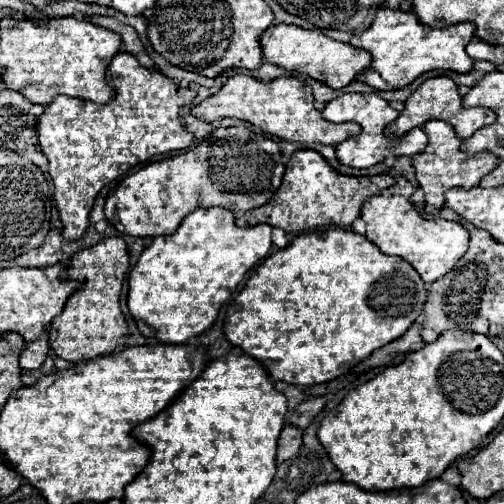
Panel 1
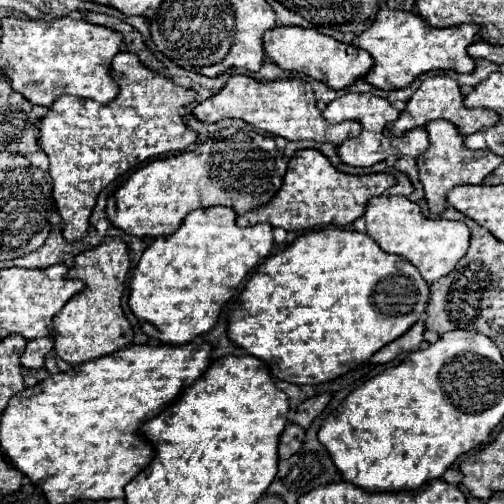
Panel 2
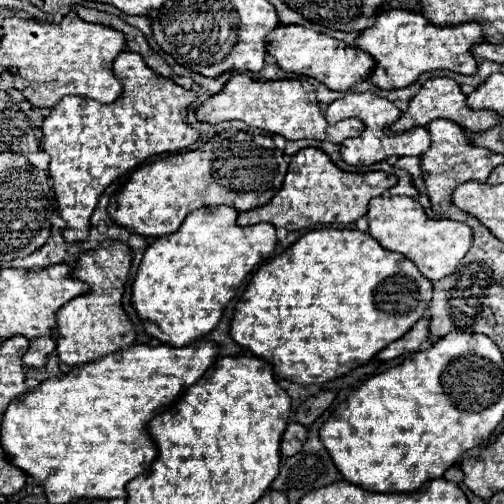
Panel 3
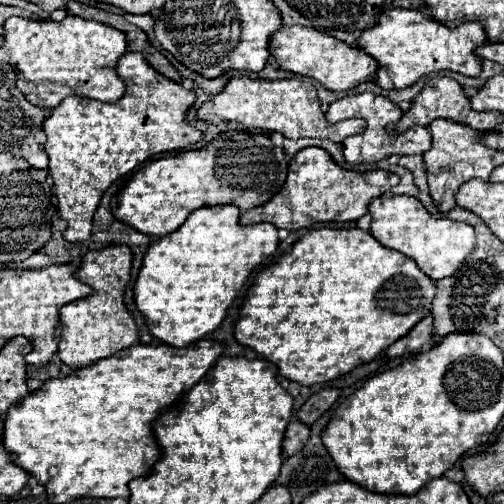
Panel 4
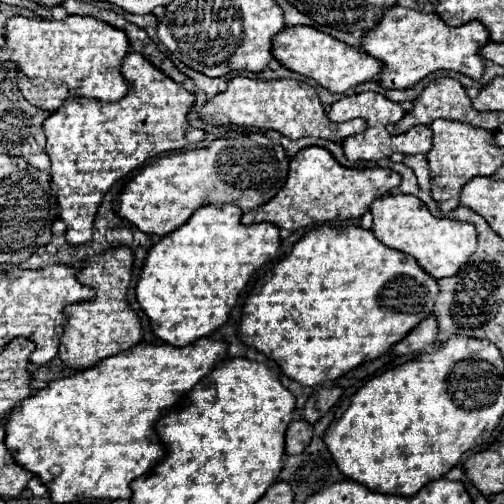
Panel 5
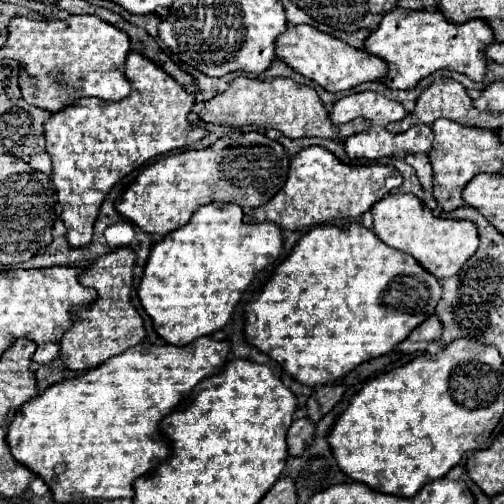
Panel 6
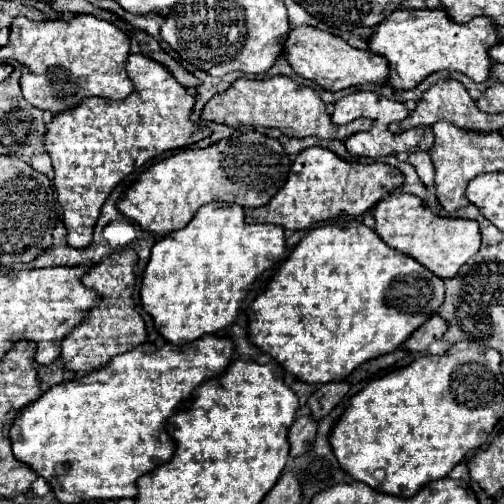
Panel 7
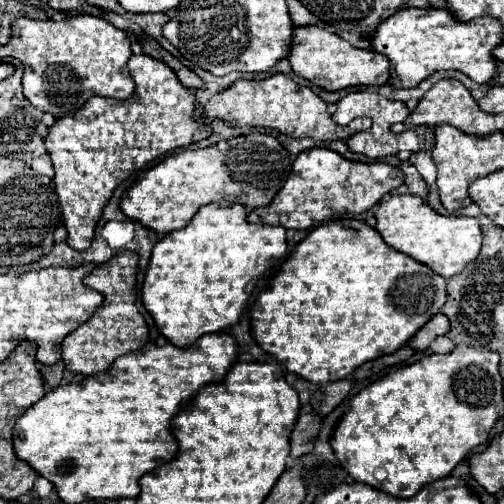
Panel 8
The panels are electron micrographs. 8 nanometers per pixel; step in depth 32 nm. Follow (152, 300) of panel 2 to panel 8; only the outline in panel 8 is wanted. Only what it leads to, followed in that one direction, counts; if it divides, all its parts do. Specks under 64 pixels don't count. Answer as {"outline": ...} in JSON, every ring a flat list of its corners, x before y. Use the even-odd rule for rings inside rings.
{"outline":[[228,202,202,206,186,228,166,234,152,248,152,258,142,284,142,304,154,318,158,330,172,344,194,344,204,334,220,332,238,322,238,316,244,310,244,304,252,294,256,280,266,270,272,270,282,264,282,260,286,258,286,248,286,230,280,226,246,222,244,206]]}

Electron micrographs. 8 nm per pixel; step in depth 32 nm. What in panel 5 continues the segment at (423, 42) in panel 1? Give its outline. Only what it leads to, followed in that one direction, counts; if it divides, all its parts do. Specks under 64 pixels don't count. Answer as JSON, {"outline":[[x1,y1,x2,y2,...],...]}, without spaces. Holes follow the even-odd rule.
{"outline":[[392,6,384,12,378,26,362,36,362,50,382,62,382,72,378,76,382,88,404,90,436,70,454,70,478,80,484,72,480,48,488,42,488,30,476,20,452,28,436,14]]}

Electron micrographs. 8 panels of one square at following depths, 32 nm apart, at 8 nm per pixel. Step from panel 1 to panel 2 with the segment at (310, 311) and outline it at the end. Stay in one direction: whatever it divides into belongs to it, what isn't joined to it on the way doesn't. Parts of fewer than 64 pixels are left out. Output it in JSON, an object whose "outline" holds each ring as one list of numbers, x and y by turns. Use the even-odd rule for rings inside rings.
{"outline":[[344,228,310,230,310,232,302,234,302,236,298,236,288,248,284,248,278,254,272,254,268,260,264,260,264,264,258,266,258,270,252,274,246,288,238,296,236,304,230,308,230,314,228,314,228,338,236,346,244,348,248,354,260,358,270,368,270,374,274,378,278,378,278,380,292,382,292,384,322,384,322,382,328,382,328,380,334,380,334,378,346,374,352,368,358,368,374,352,378,352,380,348,384,348,392,340,400,338,424,314,424,308,428,304,428,296,430,296,430,288,422,280,420,272,408,260,404,260,402,256,384,252,368,234,360,234,356,230,344,230]]}

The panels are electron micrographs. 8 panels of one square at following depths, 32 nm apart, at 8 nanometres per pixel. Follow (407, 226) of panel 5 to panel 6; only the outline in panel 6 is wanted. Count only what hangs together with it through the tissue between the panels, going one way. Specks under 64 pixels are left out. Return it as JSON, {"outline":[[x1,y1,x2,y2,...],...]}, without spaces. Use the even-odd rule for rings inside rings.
{"outline":[[388,194,374,202,370,212,374,216,374,234,390,248,412,254,420,266,434,274,438,280,454,276,478,248,478,232,472,222,436,218,414,194]]}

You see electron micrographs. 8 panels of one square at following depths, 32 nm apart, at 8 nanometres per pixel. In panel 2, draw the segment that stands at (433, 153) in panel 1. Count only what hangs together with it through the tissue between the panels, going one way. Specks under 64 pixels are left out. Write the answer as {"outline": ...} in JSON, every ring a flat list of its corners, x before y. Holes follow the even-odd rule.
{"outline":[[432,120,424,128,430,136,430,146,420,158,416,158,418,178,424,186,428,210,432,214,440,214,448,206,448,202,446,202,448,190,452,190,454,186,462,186,462,184,480,184,500,164,500,156,496,156,492,152,484,152,484,150,472,152,472,150,464,148,464,136,460,136,460,132,456,132,452,122]]}

